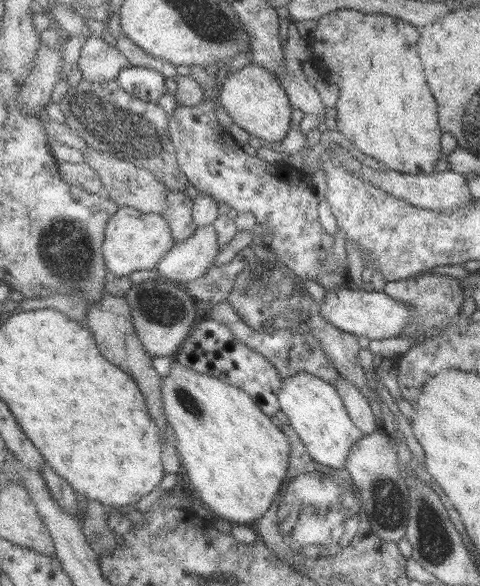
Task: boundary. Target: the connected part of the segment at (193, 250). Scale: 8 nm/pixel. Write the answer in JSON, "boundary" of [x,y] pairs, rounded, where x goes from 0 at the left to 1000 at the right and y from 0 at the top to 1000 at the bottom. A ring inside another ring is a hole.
{"boundary":[[[446,384],[413,389],[394,410],[369,413],[360,428],[327,456],[335,473],[381,486],[429,473],[454,449],[458,404]]]}

